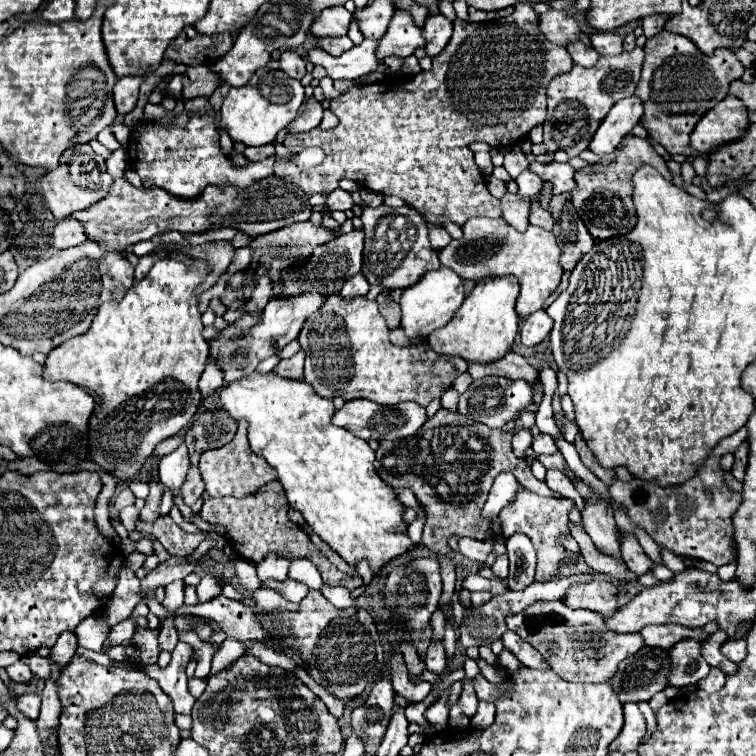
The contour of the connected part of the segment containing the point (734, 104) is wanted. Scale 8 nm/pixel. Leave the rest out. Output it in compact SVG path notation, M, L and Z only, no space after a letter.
M729 94L695 124L691 132L691 148L697 152L711 152L715 150L715 144L739 136L747 124L749 118L745 104Z

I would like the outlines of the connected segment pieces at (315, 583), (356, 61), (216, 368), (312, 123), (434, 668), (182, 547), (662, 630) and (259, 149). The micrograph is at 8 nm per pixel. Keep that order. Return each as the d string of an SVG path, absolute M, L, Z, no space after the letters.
M293 560L291 568L289 568L289 578L307 584L313 590L321 590L321 586L323 586L319 570L309 560Z
M365 38L359 46L353 46L351 50L343 52L339 58L327 54L321 48L313 48L305 56L305 60L309 60L311 64L317 64L317 66L323 66L333 80L337 80L337 78L357 80L357 78L373 72L379 66L379 58L375 54L377 46L379 46L379 40Z
M209 358L207 366L205 366L205 372L199 380L199 390L201 390L203 396L209 396L221 386L223 386L223 370L221 370L221 366L215 358Z
M311 96L305 102L305 110L287 126L287 134L297 134L297 132L307 132L311 128L317 128L323 118L323 108L321 104Z
M437 638L431 640L425 656L425 665L427 670L435 674L440 674L445 670L447 656L445 656L445 648L443 648L443 640L437 640Z
M169 516L159 518L153 524L137 521L136 530L143 534L155 534L157 540L165 546L165 550L171 556L189 556L201 540L205 540L203 534L187 534L183 532Z
M663 624L663 626L645 626L641 630L641 636L647 646L659 646L663 650L669 650L683 636L705 638L707 634L703 630L693 630L693 628L685 628L677 624Z
M267 144L267 146L247 146L243 154L245 154L247 160L257 162L257 160L265 160L265 158L273 156L275 154L275 146L273 144Z

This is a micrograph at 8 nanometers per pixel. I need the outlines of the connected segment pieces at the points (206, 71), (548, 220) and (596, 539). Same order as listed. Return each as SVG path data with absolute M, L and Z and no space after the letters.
M187 68L183 74L183 98L211 96L219 88L219 78L211 68Z
M535 198L535 200L531 200L529 222L531 222L531 224L535 224L535 226L547 228L547 230L551 230L551 228L553 228L553 218L551 218L551 214L541 206L541 202L539 202L537 198Z
M593 494L591 502L585 504L585 510L581 516L583 516L583 528L591 536L597 550L623 562L619 530L615 526L613 510L609 508L609 504L605 500L601 500L597 494Z

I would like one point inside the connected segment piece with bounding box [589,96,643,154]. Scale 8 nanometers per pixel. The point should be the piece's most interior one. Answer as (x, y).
(623, 116)

